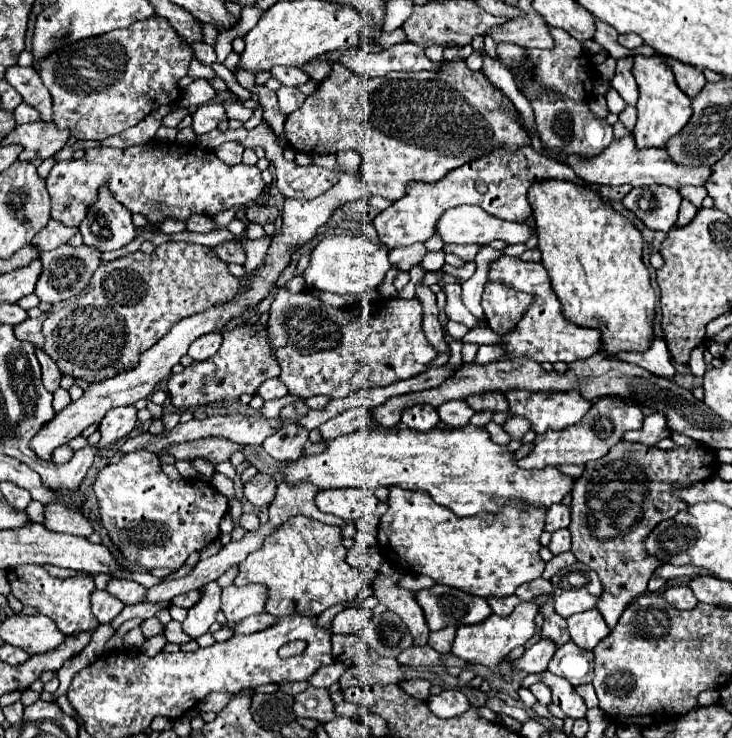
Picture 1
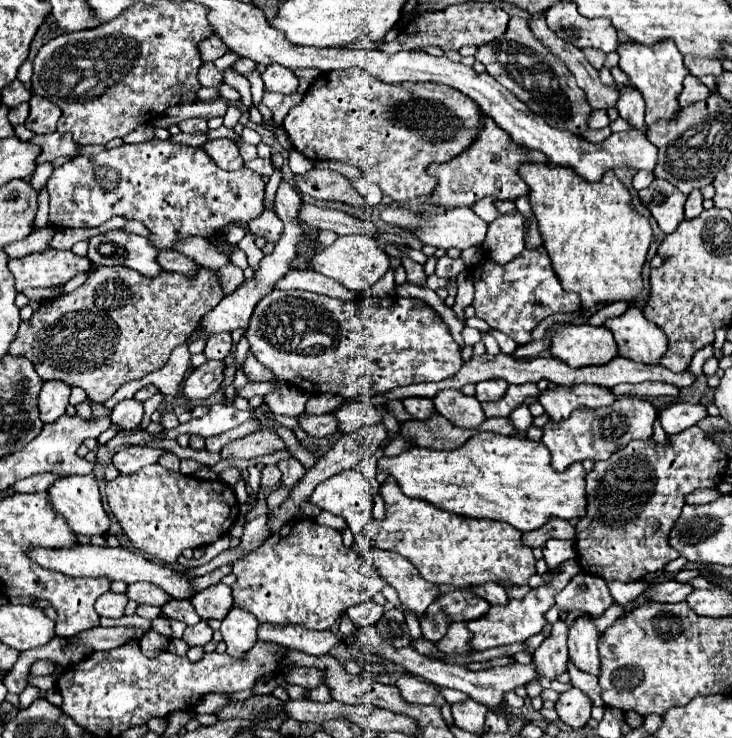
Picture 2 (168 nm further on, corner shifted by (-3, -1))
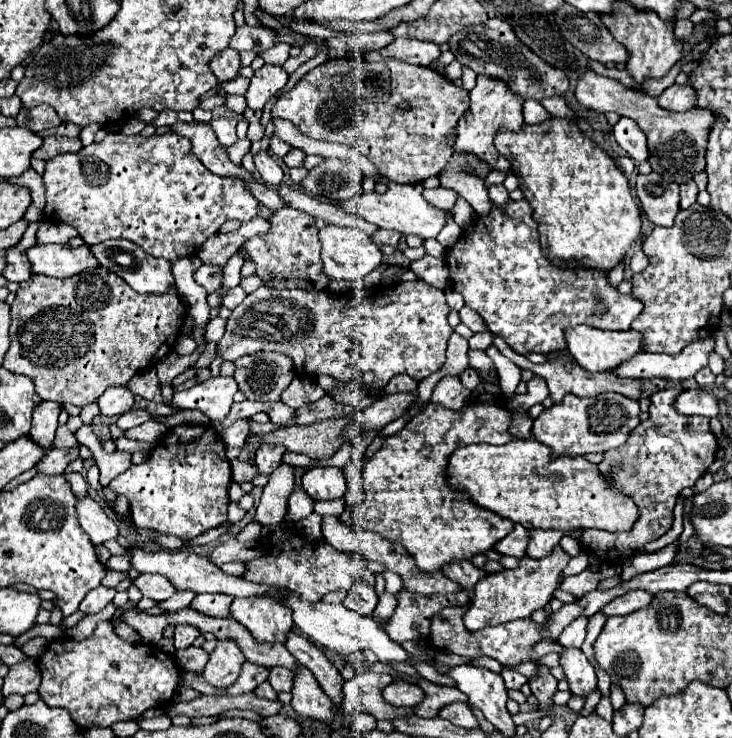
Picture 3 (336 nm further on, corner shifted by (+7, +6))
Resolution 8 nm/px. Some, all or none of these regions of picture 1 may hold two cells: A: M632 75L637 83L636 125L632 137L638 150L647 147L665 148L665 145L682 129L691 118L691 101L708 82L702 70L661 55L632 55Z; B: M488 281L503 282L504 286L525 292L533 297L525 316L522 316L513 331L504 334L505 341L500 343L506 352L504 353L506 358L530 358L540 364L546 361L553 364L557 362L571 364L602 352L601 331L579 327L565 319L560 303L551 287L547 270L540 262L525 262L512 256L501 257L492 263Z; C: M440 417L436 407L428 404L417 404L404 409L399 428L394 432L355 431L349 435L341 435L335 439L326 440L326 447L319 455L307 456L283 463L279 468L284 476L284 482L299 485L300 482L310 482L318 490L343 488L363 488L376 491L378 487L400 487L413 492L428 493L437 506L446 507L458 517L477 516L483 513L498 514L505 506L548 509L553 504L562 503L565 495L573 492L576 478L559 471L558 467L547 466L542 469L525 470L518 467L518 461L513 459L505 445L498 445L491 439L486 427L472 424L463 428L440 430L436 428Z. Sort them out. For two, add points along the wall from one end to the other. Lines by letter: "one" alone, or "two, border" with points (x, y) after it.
A: two, border (667, 59), (667, 64), (672, 71), (676, 85), (691, 100)
B: one
C: two, border (399, 427), (406, 427), (417, 431), (435, 428)

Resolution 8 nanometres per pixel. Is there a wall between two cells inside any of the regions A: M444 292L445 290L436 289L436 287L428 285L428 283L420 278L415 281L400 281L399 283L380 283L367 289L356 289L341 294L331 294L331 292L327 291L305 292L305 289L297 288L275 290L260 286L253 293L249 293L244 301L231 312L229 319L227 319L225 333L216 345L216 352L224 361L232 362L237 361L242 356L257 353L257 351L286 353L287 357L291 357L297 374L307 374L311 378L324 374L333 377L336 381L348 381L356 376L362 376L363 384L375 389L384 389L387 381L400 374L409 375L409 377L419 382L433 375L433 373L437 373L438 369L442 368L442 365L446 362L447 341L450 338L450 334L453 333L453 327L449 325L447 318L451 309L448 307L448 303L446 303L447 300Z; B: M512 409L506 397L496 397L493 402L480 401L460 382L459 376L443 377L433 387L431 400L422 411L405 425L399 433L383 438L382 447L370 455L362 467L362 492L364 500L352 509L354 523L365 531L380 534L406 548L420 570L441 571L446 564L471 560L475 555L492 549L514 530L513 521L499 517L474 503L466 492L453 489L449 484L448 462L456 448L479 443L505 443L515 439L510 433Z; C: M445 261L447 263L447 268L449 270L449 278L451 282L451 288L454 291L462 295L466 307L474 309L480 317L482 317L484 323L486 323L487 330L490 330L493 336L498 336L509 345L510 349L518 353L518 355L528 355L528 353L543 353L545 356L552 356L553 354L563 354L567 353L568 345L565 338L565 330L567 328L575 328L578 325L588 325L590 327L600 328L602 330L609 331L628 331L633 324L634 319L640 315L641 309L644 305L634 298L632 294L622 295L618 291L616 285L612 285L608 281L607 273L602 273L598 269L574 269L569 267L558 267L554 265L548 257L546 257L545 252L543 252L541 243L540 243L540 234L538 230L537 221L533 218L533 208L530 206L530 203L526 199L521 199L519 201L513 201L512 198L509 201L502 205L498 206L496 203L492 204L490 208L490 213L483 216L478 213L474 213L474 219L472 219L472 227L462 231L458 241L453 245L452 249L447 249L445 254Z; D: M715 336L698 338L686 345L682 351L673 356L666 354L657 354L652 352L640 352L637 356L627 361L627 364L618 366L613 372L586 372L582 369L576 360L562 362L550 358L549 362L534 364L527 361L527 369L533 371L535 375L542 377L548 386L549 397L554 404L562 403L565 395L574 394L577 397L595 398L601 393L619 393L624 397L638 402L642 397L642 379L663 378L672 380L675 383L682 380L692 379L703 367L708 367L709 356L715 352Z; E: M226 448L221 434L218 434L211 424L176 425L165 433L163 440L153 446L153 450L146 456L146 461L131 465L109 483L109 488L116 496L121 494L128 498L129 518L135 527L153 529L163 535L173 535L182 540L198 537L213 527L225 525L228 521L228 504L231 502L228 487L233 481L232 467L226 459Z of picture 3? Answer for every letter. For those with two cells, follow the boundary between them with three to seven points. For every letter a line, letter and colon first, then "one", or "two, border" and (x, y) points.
A: one
B: two, border (471, 395), (460, 409), (453, 409), (430, 401)
C: one
D: two, border (613, 372), (623, 377), (638, 378), (640, 380)
E: one

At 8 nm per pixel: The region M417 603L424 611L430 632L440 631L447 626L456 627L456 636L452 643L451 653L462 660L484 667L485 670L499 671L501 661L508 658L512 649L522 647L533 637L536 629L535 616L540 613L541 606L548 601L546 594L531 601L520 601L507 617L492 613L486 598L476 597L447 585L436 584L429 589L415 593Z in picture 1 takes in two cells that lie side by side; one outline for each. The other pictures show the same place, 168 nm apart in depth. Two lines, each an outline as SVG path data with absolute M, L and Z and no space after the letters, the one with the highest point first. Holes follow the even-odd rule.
M436 584L415 593L417 603L424 611L430 632L447 626L459 628L475 625L492 615L486 598L476 597L447 585Z
M546 594L531 601L520 601L507 617L501 617L495 613L487 619L475 625L465 625L456 628L456 636L452 643L451 653L462 660L484 667L485 670L495 669L499 671L501 661L508 658L512 649L522 647L533 637L536 629L535 616L540 613L541 606L548 601Z

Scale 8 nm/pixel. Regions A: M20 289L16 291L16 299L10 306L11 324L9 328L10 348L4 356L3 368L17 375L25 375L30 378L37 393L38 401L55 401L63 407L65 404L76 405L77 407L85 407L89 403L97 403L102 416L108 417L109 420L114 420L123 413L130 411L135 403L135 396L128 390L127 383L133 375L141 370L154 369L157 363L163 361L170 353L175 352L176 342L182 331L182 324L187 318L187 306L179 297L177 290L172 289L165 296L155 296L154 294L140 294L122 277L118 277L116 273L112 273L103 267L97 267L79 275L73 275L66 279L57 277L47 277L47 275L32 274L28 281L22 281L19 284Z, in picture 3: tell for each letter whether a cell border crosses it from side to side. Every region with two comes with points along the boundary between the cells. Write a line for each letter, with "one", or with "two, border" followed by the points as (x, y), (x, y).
A: two, border (126, 386), (120, 384), (109, 385), (95, 401)

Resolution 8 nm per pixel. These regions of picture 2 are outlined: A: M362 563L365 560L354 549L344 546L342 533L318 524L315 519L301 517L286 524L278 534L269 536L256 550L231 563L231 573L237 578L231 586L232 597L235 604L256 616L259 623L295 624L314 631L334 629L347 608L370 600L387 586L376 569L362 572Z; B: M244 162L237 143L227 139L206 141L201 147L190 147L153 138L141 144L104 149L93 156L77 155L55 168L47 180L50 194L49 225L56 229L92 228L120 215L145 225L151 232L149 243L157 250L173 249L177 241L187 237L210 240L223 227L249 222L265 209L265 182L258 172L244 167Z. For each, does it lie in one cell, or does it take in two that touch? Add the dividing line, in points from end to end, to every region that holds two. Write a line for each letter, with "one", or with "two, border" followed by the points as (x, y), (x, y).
A: one
B: two, border (201, 146), (223, 169), (232, 170), (243, 167)

